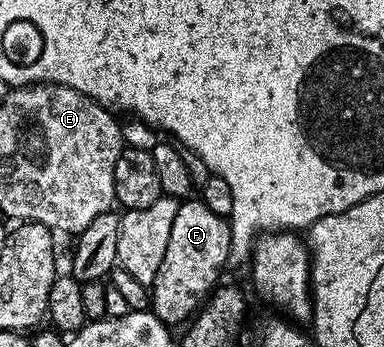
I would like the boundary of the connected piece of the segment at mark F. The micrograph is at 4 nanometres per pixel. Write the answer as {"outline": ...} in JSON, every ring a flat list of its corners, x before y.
{"outline":[[191,197,180,202,177,217,173,217,173,229,169,232,169,246,165,248,161,269,157,269,157,277,149,288,150,310,168,325,186,324,207,302,220,282,219,274,223,267,228,266,230,252,230,222,224,216,213,213,213,209,209,209,202,198]]}

